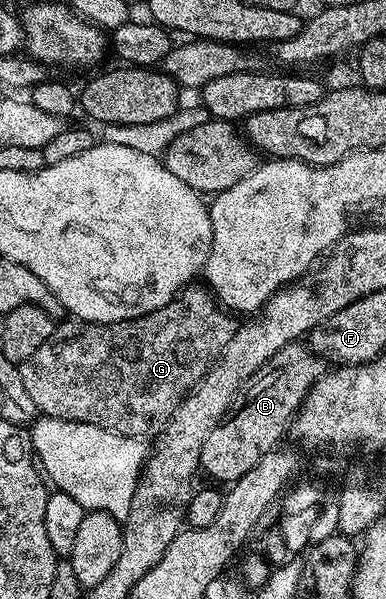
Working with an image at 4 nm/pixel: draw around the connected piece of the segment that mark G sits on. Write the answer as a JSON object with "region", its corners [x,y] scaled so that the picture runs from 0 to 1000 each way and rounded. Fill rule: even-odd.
{"region":[[[495,476],[466,486],[448,503],[438,503],[417,516],[352,533],[326,533],[301,539],[155,538],[142,548],[137,563],[127,563],[127,569],[117,569],[117,576],[106,576],[106,583],[96,583],[96,589],[85,589],[85,596],[57,601],[49,613],[54,636],[65,636],[65,651],[75,654],[75,663],[85,663],[93,681],[127,698],[166,699],[179,705],[225,705],[231,710],[262,711],[272,718],[298,720],[313,726],[347,730],[378,730],[376,726],[399,730],[409,726],[422,718],[425,710],[448,696],[448,689],[464,681],[474,664],[523,636],[536,618],[557,608],[557,601],[583,583],[583,576],[593,576],[593,569],[609,561],[611,534],[598,534],[606,531],[570,511],[544,484],[528,482],[523,477],[516,477],[518,481],[505,477]]]}

